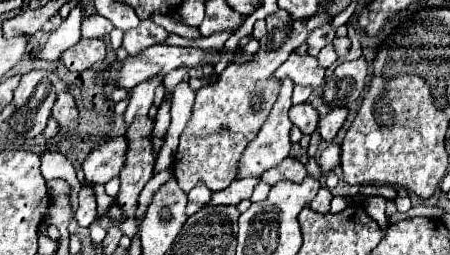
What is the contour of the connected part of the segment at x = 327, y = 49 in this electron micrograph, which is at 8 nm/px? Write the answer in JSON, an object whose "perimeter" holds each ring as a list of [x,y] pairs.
{"perimeter":[[[325,45],[325,47],[321,49],[321,53],[317,55],[317,59],[319,59],[319,65],[321,65],[321,67],[329,69],[329,67],[339,59],[339,57],[337,57],[337,53],[335,53],[333,45]]]}

